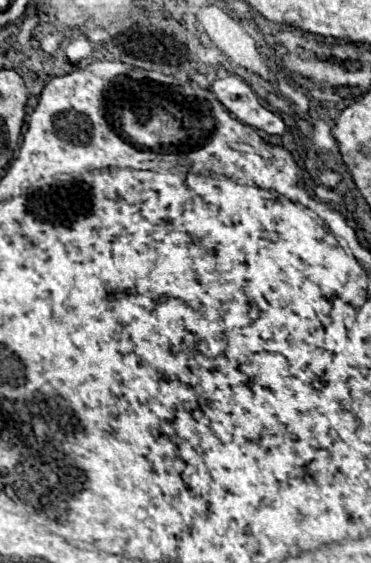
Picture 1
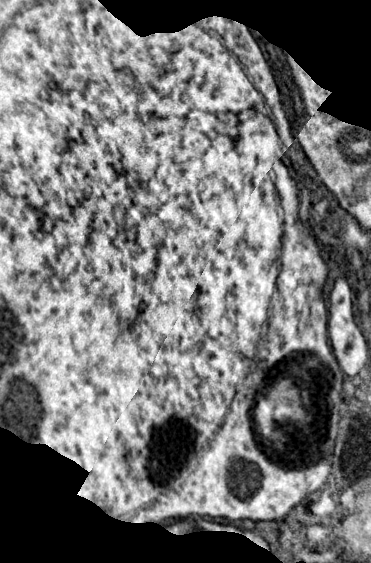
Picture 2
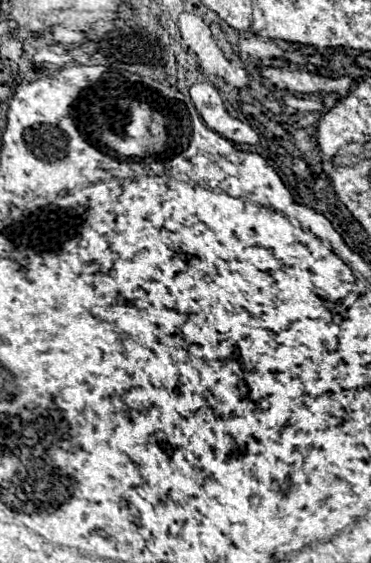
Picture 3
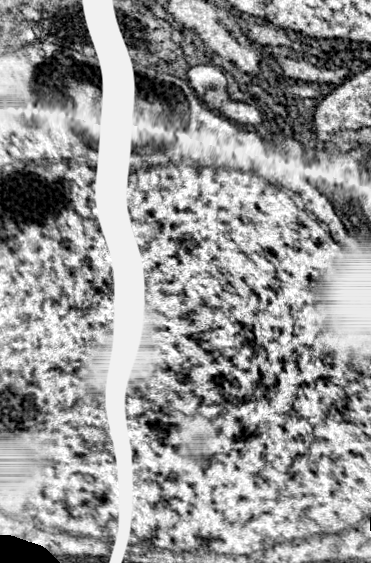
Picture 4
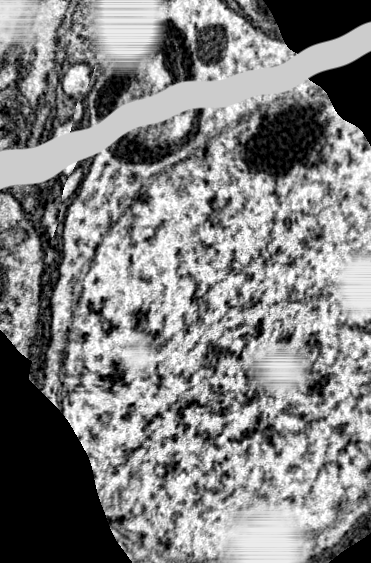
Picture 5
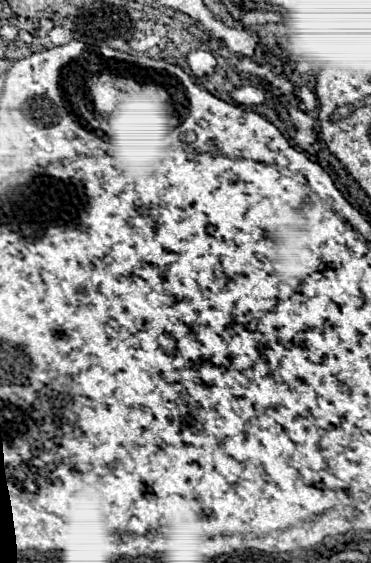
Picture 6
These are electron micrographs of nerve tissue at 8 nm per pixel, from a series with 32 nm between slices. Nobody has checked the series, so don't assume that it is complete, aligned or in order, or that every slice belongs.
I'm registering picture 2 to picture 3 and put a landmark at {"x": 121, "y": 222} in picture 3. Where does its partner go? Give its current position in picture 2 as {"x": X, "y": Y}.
{"x": 195, "y": 378}

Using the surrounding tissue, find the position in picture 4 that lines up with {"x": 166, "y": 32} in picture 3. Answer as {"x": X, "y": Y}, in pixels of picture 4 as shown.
{"x": 149, "y": 14}

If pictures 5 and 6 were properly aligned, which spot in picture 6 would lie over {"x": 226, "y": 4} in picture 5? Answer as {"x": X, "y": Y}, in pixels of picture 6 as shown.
{"x": 2, "y": 93}

